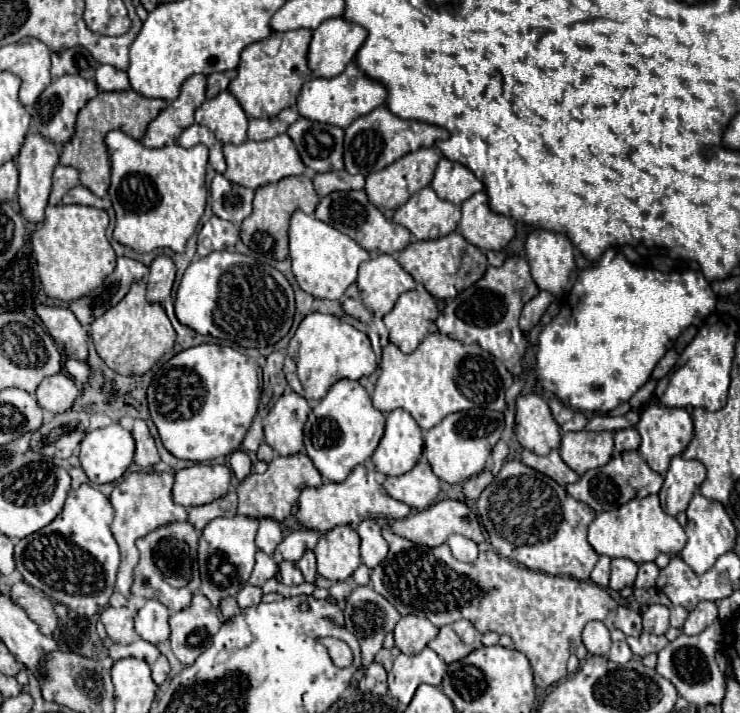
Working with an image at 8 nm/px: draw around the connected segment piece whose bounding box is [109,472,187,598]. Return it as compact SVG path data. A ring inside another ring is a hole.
M131 472L127 478L123 478L111 492L111 504L115 508L115 518L111 522L111 532L119 544L121 550L121 566L117 572L117 588L119 592L129 598L131 596L131 582L133 582L133 568L139 562L139 550L135 546L135 540L153 532L161 524L171 522L185 522L187 510L173 502L171 498L173 488L173 474L169 472Z

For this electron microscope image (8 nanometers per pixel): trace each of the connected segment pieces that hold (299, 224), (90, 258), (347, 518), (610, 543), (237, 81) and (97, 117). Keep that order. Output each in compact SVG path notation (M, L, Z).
M297 210L291 216L289 228L289 258L293 260L293 274L299 286L315 296L327 300L339 300L345 288L357 280L357 268L361 262L369 260L369 252L361 248L353 238L335 230L333 226Z
M49 206L45 210L45 222L31 236L37 272L43 284L43 290L49 298L57 300L77 300L97 286L113 272L115 252L105 236L109 216L105 210L91 206Z
M359 464L345 482L325 482L317 488L305 488L299 496L299 512L297 520L309 528L325 534L327 530L339 524L359 524L365 516L385 516L385 518L405 518L411 508L395 498L391 498L385 488L375 480L375 472Z
M651 494L647 498L635 498L613 512L601 512L589 526L589 544L595 548L597 554L605 554L609 558L627 558L637 564L653 562L657 554L677 556L685 544L687 536L679 522L665 514L659 504L659 496Z
M307 28L289 32L273 31L269 38L253 42L241 52L237 76L229 84L229 92L237 98L249 118L271 118L281 110L295 106L303 82L313 78L311 70L307 68L309 42L311 30Z
M123 90L123 92L99 92L97 98L89 100L81 114L77 116L77 134L73 136L73 142L67 142L61 152L61 164L77 166L81 174L81 184L89 188L97 196L105 196L109 188L109 152L107 144L103 144L103 138L111 130L121 130L137 140L145 136L145 130L151 120L157 118L157 114L167 108L165 100L151 100L135 90Z

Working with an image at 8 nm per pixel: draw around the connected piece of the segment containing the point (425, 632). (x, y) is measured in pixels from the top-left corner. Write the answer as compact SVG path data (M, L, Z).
M407 614L397 622L393 630L395 646L403 654L419 654L427 646L427 642L437 636L437 632L439 630L427 618Z

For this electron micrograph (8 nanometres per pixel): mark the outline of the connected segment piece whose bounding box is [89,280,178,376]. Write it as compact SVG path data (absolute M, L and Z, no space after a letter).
M137 280L137 282L133 282L131 284L131 288L129 288L129 292L127 292L127 296L117 304L117 306L113 306L113 308L109 308L101 318L97 318L91 326L89 326L89 330L91 330L91 340L93 340L93 344L95 344L95 350L97 350L97 354L103 358L103 362L111 368L111 370L115 370L115 372L119 372L119 374L123 374L123 376L141 376L141 374L149 374L149 372L153 372L154 368L149 371L149 368L163 356L163 354L167 354L169 350L173 350L175 352L175 346L177 346L177 337L175 341L175 330L173 330L173 324L171 326L171 322L169 322L169 318L167 318L167 314L165 314L165 310L163 310L163 306L161 304L149 304L147 300L145 300L145 282L143 280Z

